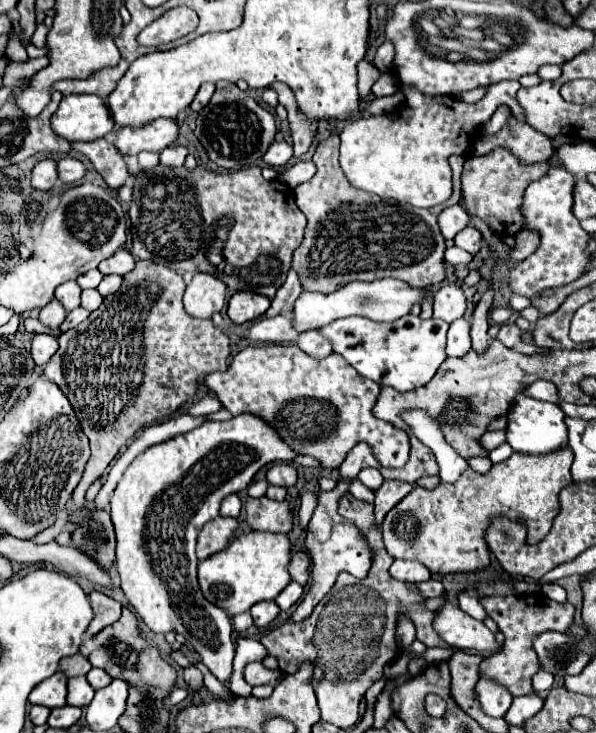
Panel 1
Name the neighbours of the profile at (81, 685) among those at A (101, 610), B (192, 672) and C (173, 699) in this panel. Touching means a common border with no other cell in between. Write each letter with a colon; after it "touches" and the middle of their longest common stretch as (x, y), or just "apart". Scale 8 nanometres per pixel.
A: apart
B: apart
C: apart

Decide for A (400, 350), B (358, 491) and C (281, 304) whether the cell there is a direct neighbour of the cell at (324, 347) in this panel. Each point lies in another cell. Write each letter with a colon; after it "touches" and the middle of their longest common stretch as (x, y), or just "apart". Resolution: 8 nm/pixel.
A: touches (325, 338)
B: apart
C: apart

